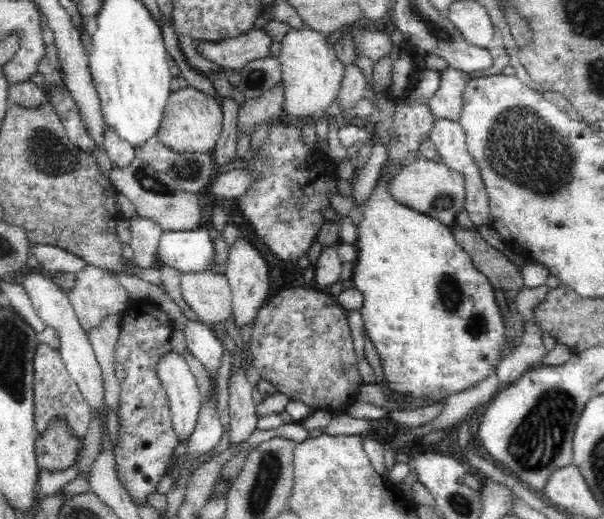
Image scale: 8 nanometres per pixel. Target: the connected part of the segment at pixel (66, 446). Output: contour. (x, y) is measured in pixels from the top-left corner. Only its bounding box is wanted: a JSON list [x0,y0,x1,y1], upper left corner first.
[35,422,82,470]

